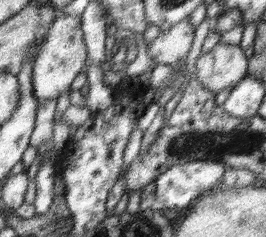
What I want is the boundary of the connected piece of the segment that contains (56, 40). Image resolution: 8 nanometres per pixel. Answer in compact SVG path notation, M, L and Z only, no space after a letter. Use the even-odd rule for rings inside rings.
M62 16L56 19L51 28L44 35L45 42L40 48L38 54L34 57L33 68L31 73L32 95L37 99L39 106L43 101L49 99L58 99L62 94L69 93L69 85L85 65L85 43L84 33L81 27L80 16Z

